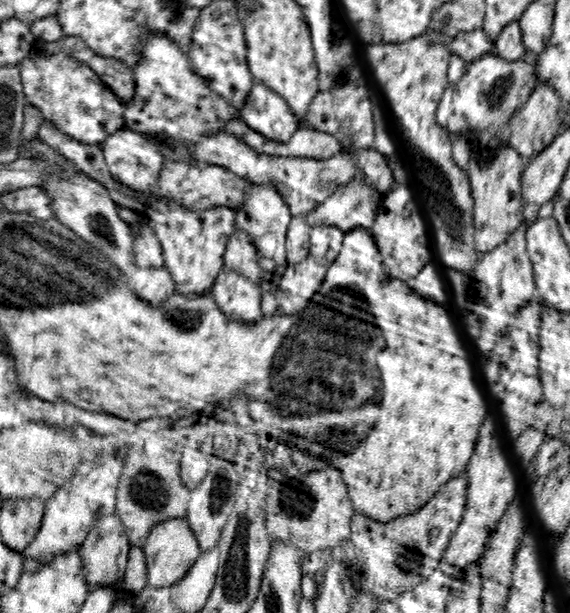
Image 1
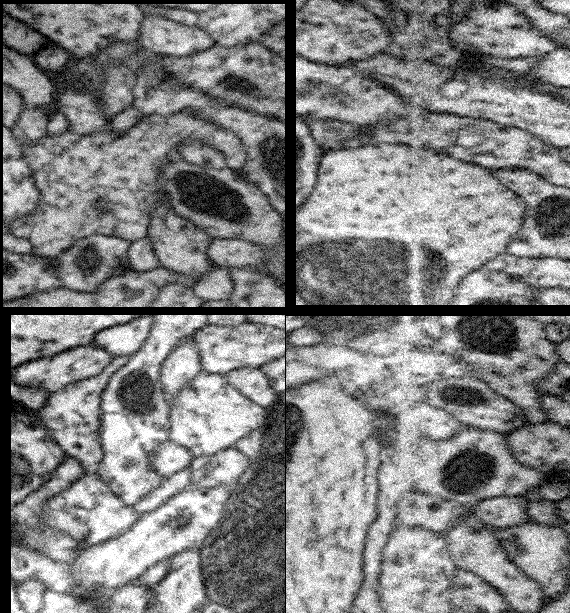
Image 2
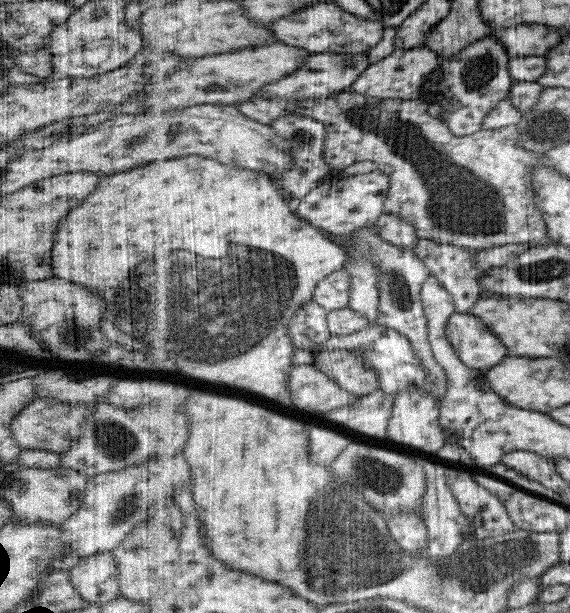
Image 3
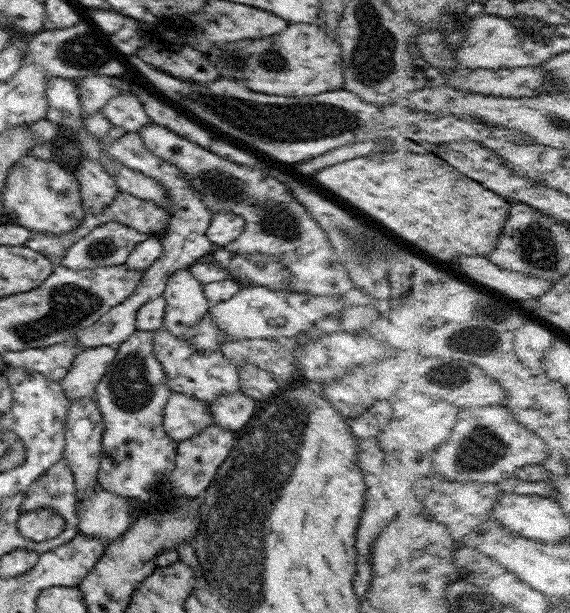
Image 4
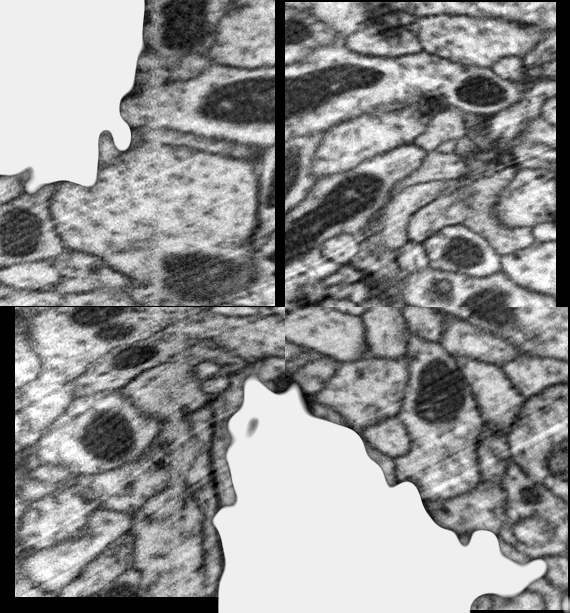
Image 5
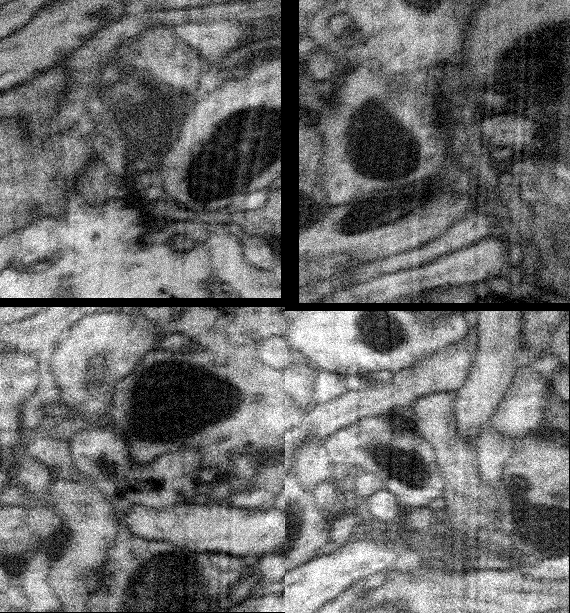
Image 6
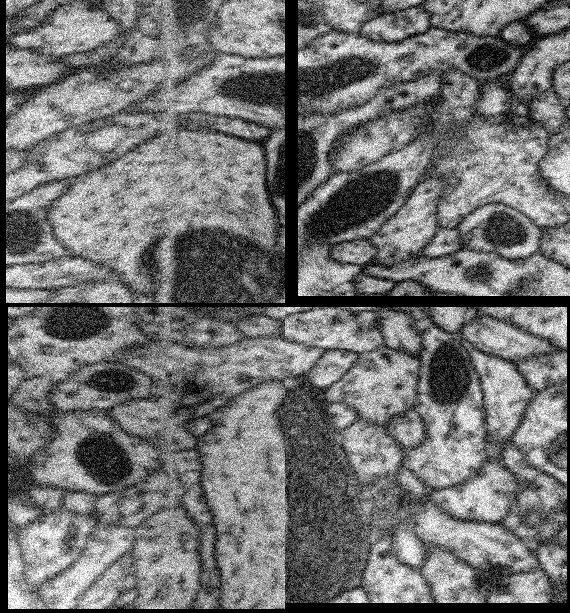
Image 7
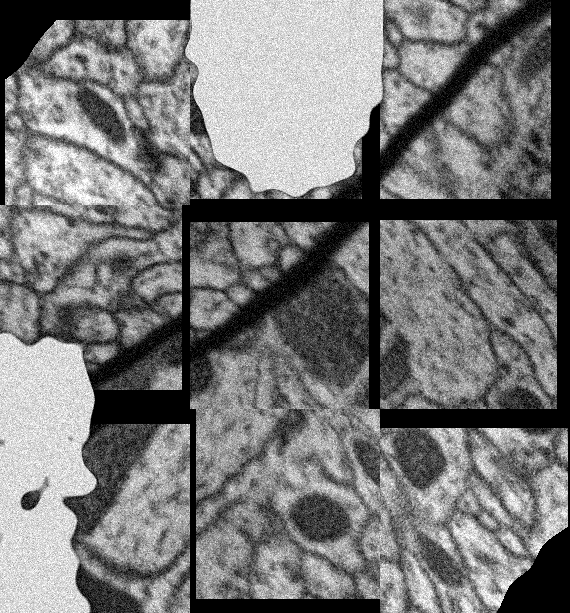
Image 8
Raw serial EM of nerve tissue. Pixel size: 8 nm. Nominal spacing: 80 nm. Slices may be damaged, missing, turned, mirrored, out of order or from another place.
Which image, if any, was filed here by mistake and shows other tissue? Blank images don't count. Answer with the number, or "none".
6

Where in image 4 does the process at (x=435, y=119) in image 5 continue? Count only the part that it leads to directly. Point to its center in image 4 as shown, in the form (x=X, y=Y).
(x=126, y=112)

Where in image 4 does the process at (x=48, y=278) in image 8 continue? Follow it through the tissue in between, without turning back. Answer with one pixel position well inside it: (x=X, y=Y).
(x=80, y=383)

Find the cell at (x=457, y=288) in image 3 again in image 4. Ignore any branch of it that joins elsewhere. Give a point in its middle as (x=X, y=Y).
(x=109, y=246)

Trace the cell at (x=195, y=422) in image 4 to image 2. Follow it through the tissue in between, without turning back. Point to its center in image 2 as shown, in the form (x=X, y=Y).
(x=169, y=457)

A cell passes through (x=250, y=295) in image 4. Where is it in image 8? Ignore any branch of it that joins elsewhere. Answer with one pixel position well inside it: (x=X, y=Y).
(x=210, y=312)

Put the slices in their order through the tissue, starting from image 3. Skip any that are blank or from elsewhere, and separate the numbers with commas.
3, 1, 8, 2, 7, 5, 4

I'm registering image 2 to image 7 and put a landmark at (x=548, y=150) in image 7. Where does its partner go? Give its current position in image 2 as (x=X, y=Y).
(x=33, y=178)

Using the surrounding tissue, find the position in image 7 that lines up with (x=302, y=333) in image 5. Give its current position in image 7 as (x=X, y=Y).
(x=310, y=334)

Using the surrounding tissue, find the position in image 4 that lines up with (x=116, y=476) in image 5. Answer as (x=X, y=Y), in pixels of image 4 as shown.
(x=471, y=491)

